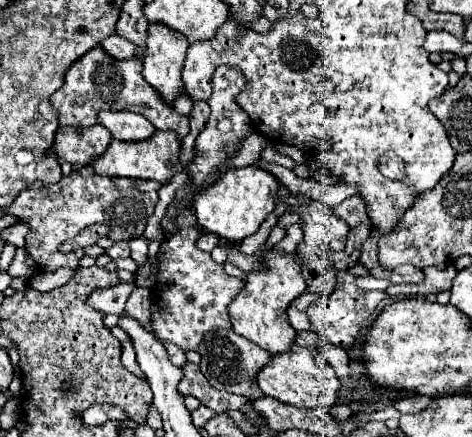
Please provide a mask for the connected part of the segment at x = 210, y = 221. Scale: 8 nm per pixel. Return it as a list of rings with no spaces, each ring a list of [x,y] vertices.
[[[243,166],[225,172],[215,186],[199,192],[193,198],[193,210],[203,228],[213,234],[223,236],[229,242],[241,242],[243,238],[255,234],[265,220],[265,216],[275,208],[275,196],[279,182],[269,172],[257,166]]]

